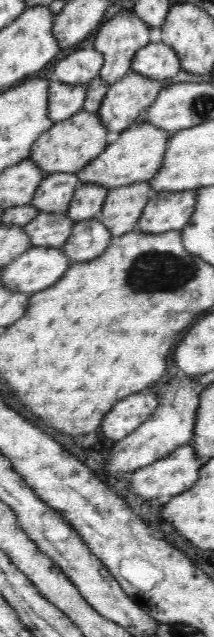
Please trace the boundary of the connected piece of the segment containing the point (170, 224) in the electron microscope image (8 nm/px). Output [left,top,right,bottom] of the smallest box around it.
[137,190,198,234]

